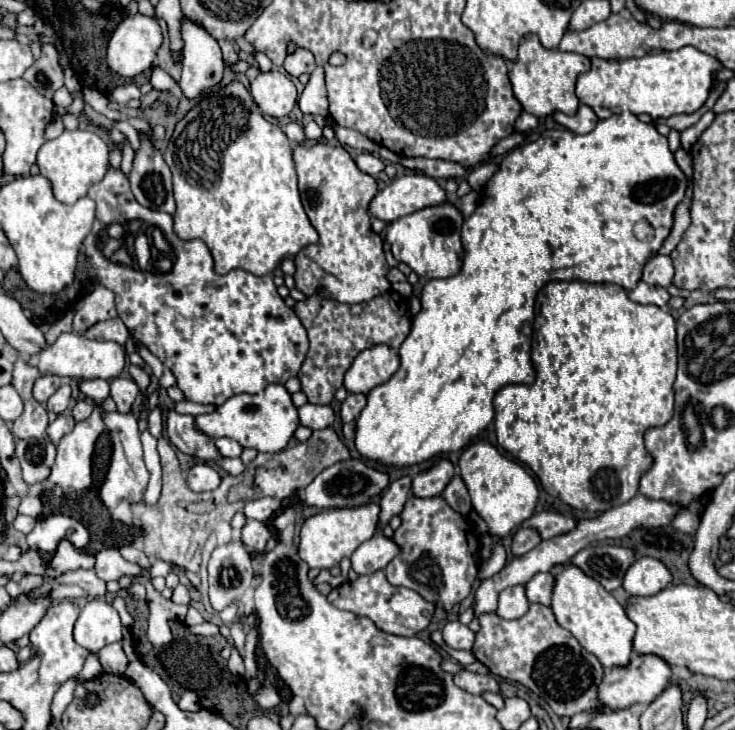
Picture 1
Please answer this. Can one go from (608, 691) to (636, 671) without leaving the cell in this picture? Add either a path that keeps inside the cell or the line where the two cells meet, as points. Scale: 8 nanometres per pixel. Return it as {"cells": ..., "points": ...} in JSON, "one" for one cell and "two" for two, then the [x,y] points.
{"cells":"one","points":[[617,686]]}

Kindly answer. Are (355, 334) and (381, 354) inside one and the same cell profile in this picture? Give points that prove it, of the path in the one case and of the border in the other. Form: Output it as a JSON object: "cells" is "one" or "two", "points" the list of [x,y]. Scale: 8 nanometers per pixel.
{"cells":"two","points":[[343,386],[345,374],[352,366],[354,359],[362,351],[370,349],[374,345],[383,344],[398,351]]}

